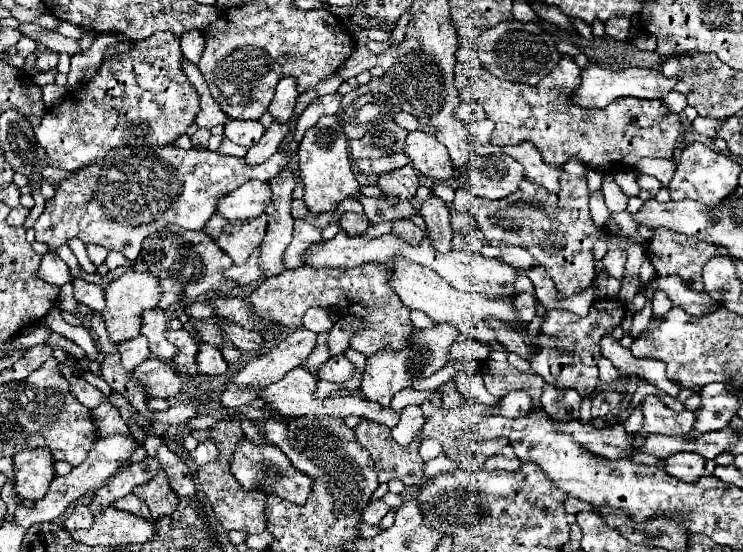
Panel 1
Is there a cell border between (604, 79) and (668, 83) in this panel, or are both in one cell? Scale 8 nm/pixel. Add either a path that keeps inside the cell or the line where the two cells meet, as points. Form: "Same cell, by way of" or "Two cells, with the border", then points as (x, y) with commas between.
Same cell, by way of (636, 81)

